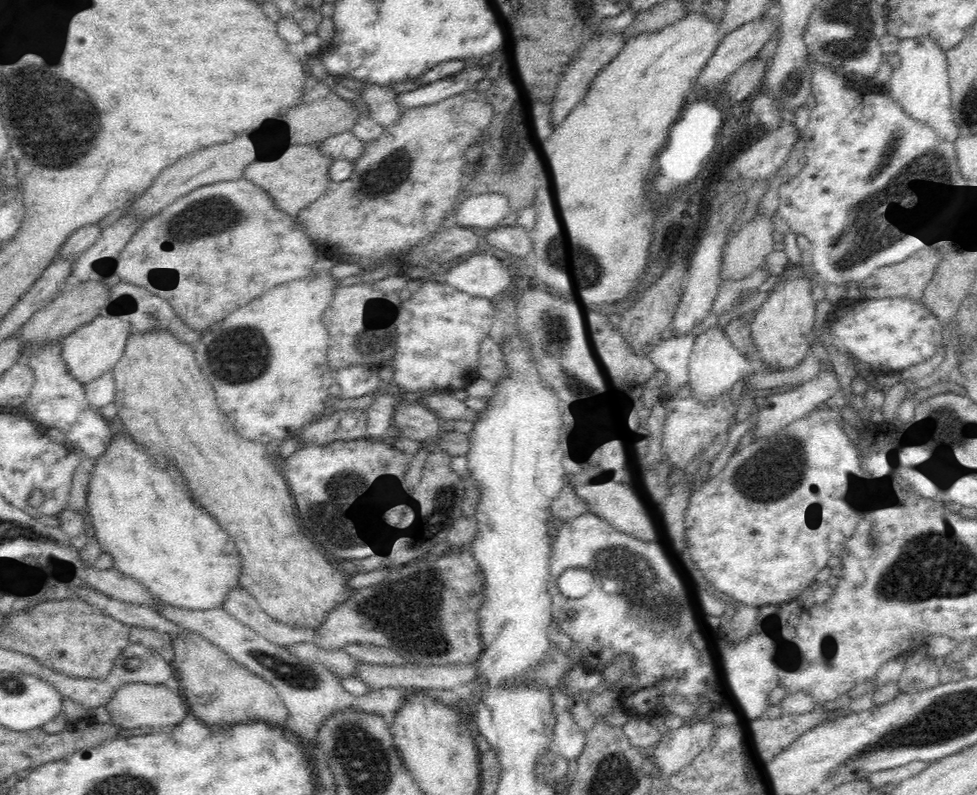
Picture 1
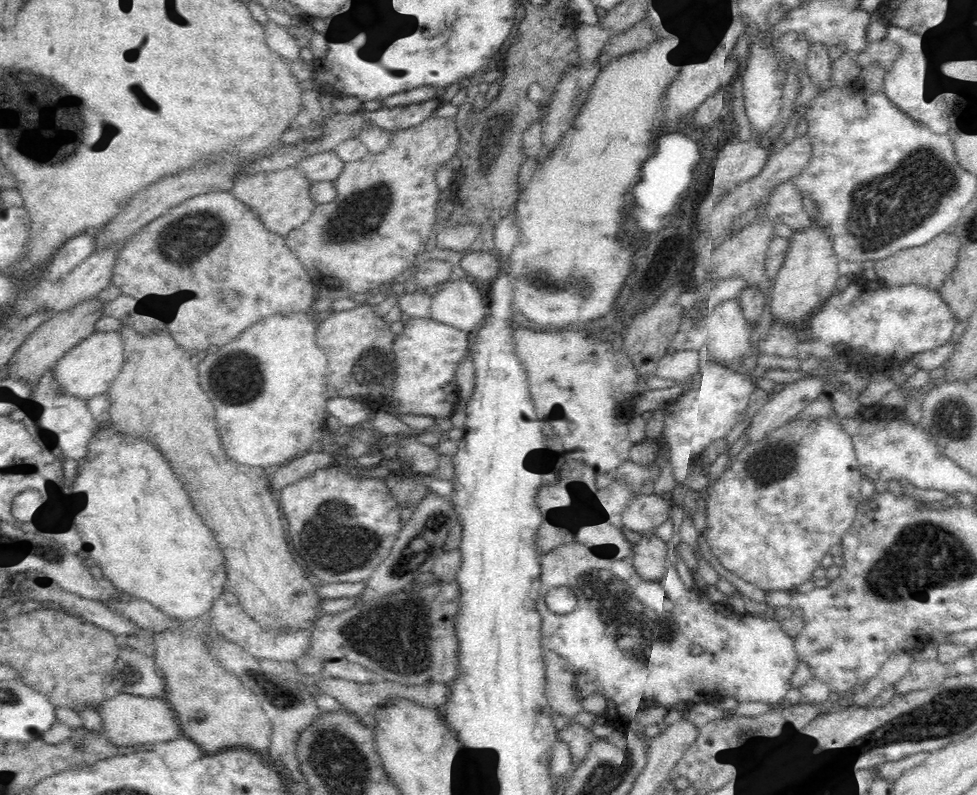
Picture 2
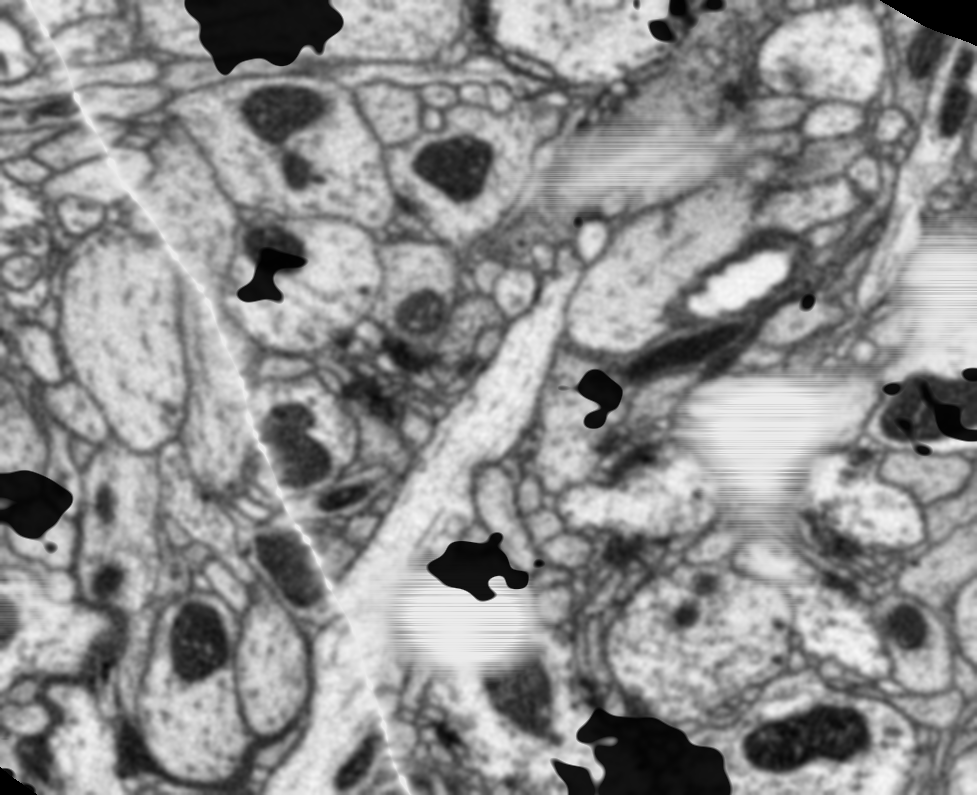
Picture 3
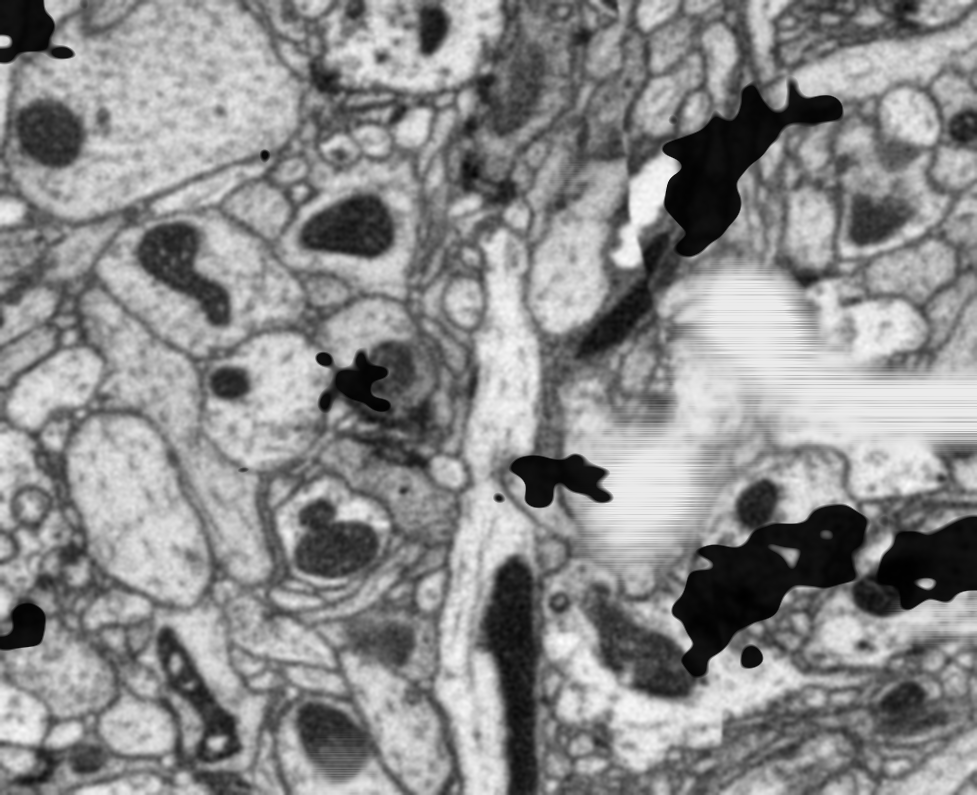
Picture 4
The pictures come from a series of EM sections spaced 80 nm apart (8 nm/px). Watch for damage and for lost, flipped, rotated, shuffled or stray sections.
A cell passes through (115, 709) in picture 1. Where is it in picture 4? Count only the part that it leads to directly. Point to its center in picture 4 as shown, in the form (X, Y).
(133, 728)

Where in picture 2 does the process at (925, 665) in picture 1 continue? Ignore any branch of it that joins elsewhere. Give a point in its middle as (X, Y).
(924, 674)

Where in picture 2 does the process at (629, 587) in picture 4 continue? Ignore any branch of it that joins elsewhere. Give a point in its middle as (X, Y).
(649, 559)

